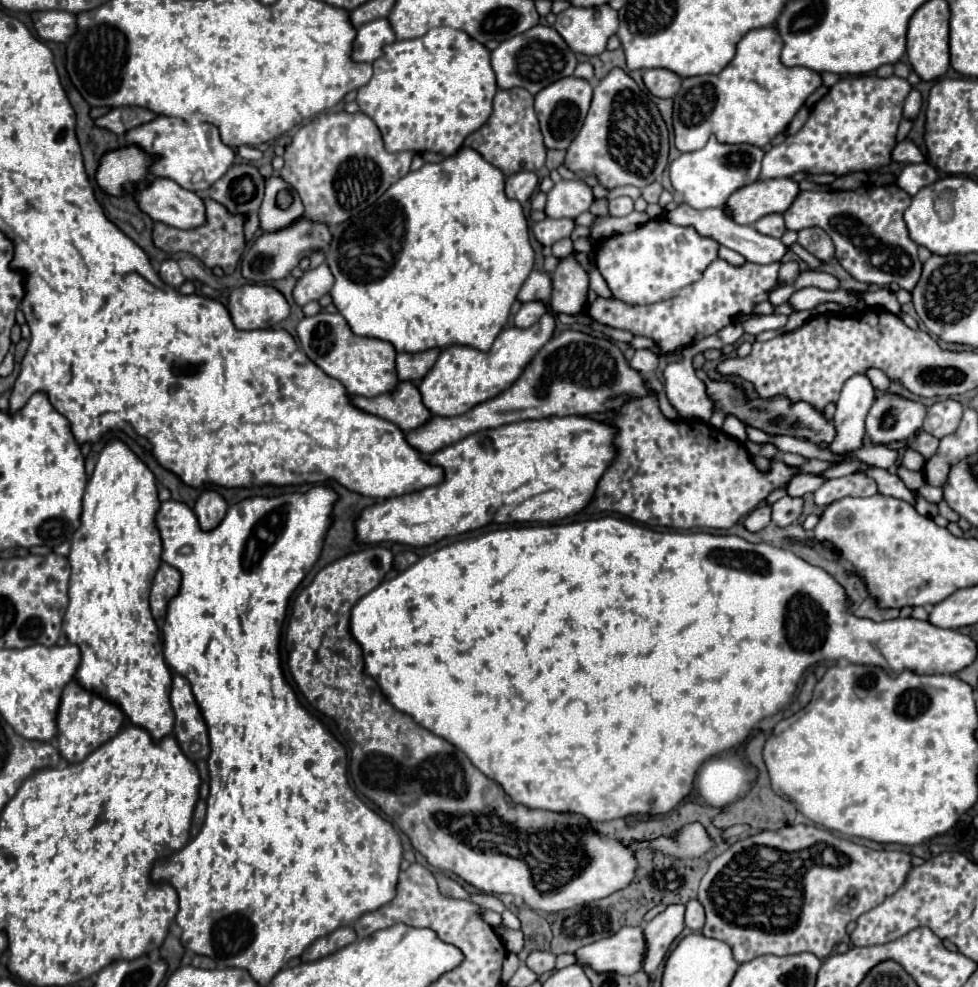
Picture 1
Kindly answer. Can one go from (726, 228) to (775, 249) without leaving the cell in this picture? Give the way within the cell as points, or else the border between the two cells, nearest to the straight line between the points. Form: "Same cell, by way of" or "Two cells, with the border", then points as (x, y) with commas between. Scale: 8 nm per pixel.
Same cell, by way of (773, 246)

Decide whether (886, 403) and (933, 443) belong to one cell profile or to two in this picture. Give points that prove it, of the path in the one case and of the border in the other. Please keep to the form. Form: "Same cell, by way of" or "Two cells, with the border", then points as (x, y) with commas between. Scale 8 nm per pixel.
Two cells, with the border (886, 445), (891, 442), (908, 440), (909, 438), (912, 438), (914, 435), (916, 435), (918, 431), (920, 431), (920, 429), (922, 429)

